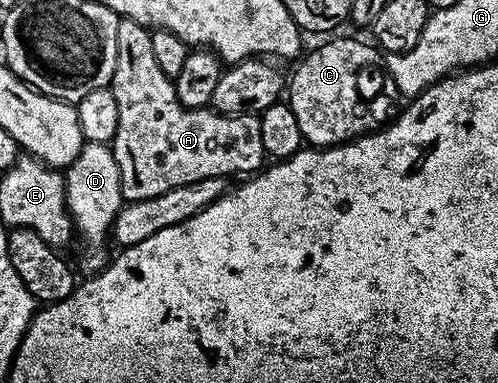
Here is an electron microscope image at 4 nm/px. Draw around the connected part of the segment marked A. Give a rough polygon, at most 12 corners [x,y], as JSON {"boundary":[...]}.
{"boundary":[[116,27],[127,202],[261,170],[253,113],[185,109],[151,30]]}

